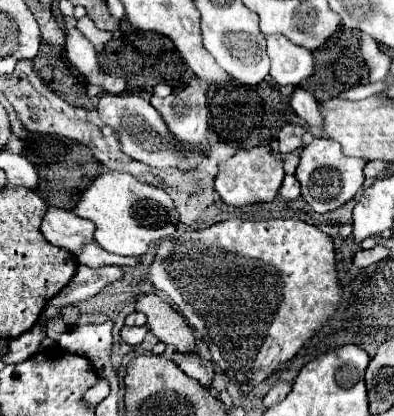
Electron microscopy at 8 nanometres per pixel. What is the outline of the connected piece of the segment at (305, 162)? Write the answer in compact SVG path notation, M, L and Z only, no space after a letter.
M326 137L314 139L310 145L306 145L300 153L300 165L296 169L296 179L302 185L302 197L304 201L316 211L316 213L328 213L350 201L360 187L364 185L364 159L346 157L342 153L342 147Z

